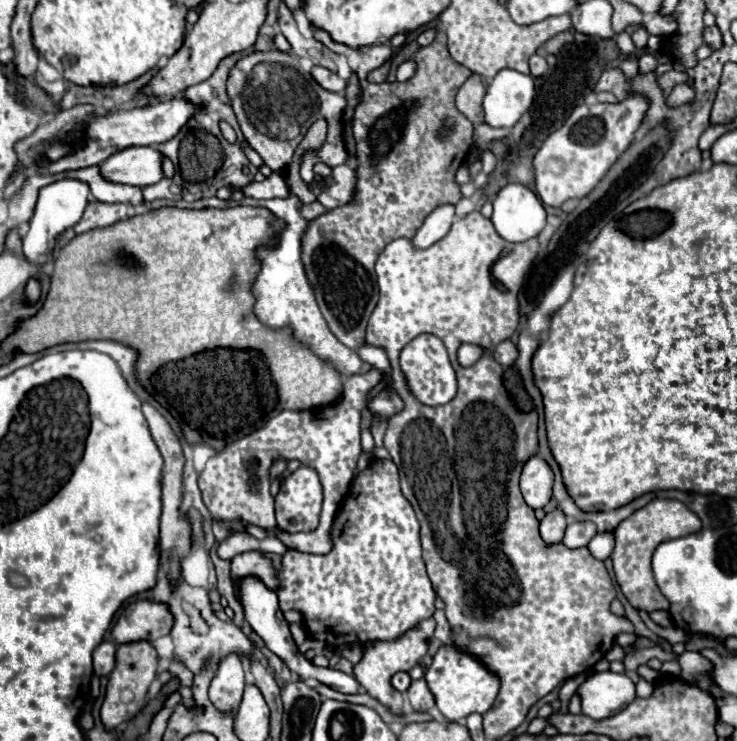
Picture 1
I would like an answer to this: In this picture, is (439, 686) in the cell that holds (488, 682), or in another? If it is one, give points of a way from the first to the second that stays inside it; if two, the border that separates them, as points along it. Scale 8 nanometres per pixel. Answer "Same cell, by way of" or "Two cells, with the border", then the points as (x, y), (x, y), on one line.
Same cell, by way of (462, 687)

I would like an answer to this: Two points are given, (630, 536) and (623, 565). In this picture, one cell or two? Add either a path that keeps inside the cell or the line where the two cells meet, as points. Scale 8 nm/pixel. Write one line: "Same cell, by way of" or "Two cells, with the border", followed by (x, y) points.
Same cell, by way of (626, 531), (623, 535)

